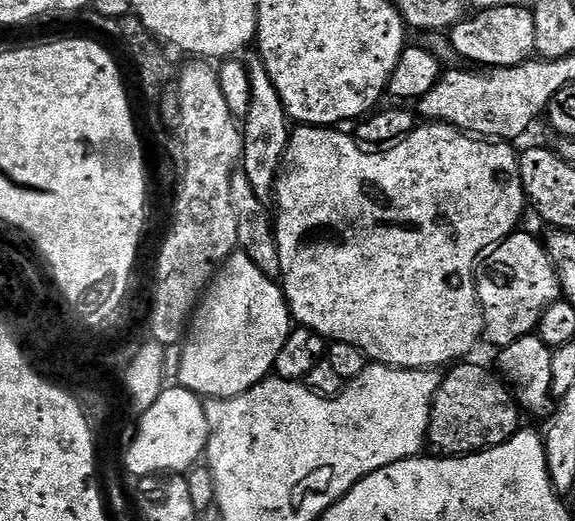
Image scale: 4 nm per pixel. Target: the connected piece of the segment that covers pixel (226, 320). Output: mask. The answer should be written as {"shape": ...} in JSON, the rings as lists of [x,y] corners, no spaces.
{"shape":[[[237,250],[215,273],[199,301],[199,307],[195,309],[189,331],[182,341],[178,383],[190,392],[197,393],[200,398],[232,400],[234,396],[240,396],[272,375],[277,354],[281,354],[281,346],[285,346],[292,327],[291,306],[287,303],[282,287],[272,277],[261,274],[253,258]]]}

